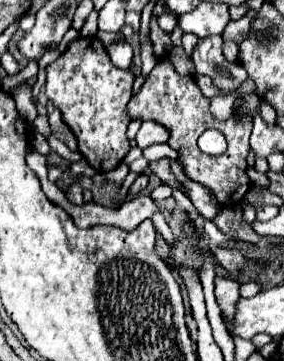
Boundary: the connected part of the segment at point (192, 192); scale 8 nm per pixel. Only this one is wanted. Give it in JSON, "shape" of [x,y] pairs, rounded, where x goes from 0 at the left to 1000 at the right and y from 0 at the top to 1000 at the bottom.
{"shape":[[[602,452],[602,468],[609,468],[616,490],[623,490],[630,501],[644,501],[644,512],[665,524],[665,546],[673,546],[680,568],[694,573],[694,584],[701,584],[722,607],[736,607],[736,612],[743,612],[743,607],[771,590],[771,562],[764,562],[757,540],[750,540],[729,518],[715,518],[708,507],[687,507],[687,501],[658,496],[658,490],[644,485],[637,457]]]}

